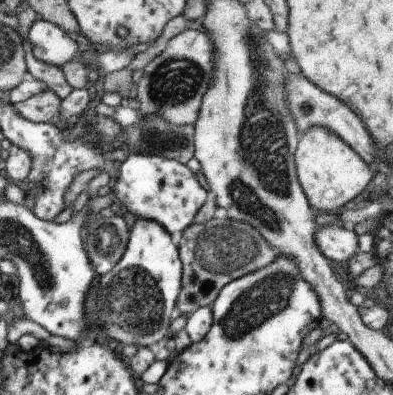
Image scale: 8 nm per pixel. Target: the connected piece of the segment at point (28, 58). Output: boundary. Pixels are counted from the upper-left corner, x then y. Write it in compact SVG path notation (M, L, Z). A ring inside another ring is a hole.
M28 41L23 45L23 50L27 76L45 84L45 87L52 90L60 99L66 97L73 90L73 87L64 79L63 71L59 67L34 59Z

